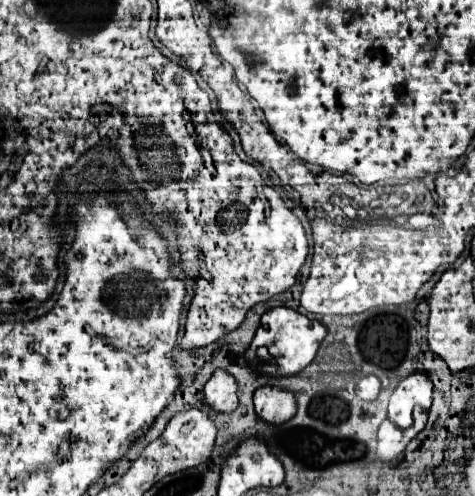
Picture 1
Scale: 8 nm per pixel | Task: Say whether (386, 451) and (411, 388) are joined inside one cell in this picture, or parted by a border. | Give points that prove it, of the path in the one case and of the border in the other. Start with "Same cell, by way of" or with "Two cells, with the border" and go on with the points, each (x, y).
Two cells, with the border (387, 419), (390, 419), (398, 428), (408, 429), (414, 425), (414, 414), (416, 413), (416, 410), (420, 409), (423, 411), (427, 411)

